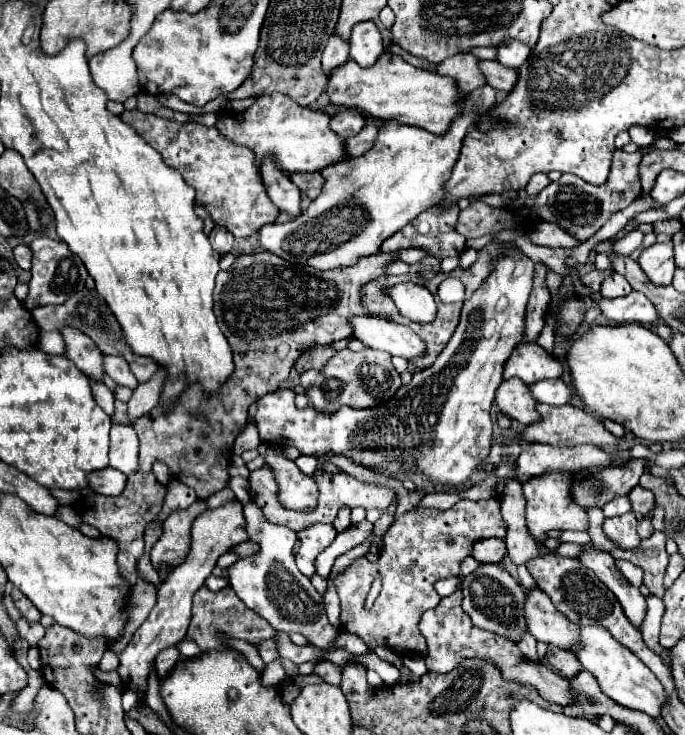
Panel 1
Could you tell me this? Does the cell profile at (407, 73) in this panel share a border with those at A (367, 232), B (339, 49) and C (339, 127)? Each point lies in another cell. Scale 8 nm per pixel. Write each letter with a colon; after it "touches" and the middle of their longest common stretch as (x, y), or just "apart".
A: touches (424, 128)
B: touches (337, 65)
C: touches (358, 111)

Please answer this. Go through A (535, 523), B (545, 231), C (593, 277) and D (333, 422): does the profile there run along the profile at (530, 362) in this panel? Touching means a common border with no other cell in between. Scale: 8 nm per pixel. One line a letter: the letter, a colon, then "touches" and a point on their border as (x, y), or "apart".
A: apart
B: apart
C: apart
D: touches (509, 357)

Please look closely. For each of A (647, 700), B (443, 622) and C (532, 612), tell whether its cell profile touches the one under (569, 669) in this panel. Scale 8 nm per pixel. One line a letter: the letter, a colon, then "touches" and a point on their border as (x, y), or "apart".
A: touches (576, 658)
B: touches (557, 672)
C: touches (560, 647)

